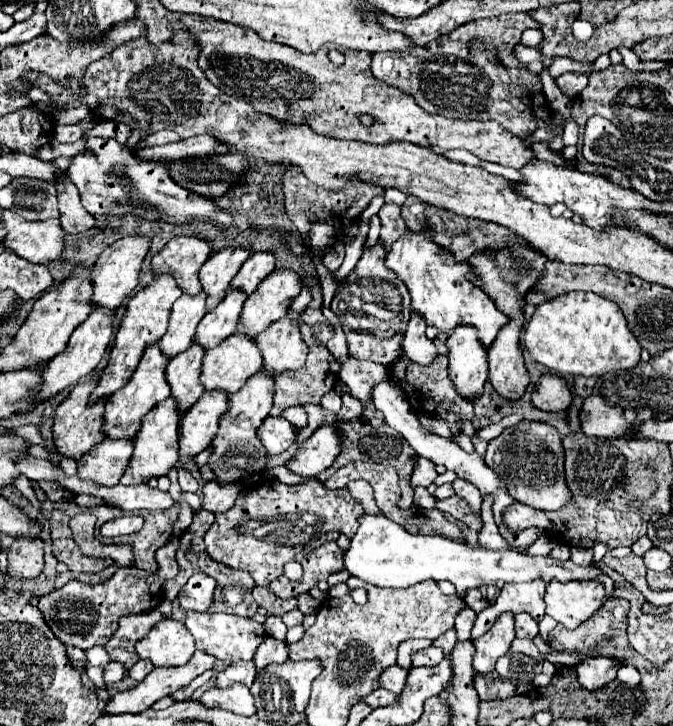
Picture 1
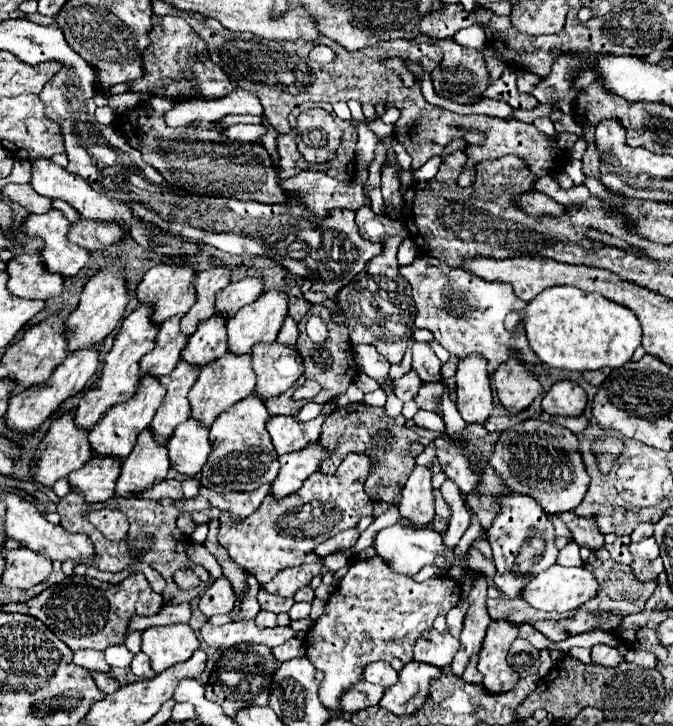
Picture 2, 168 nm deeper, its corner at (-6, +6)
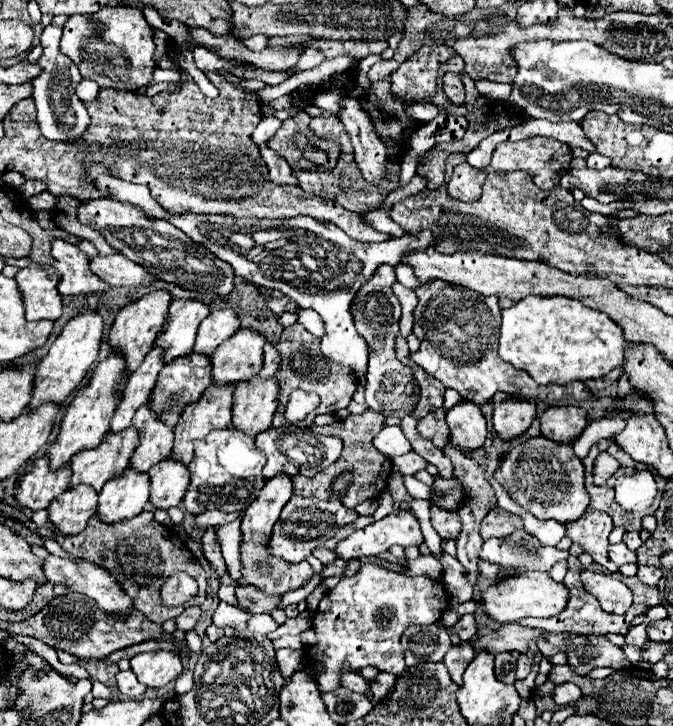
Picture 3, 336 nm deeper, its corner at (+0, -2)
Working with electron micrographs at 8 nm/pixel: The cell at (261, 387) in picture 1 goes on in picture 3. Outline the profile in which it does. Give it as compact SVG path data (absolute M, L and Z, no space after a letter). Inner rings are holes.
M228 426L222 430L210 432L202 444L198 444L192 462L188 464L192 480L184 496L184 506L190 514L200 514L204 510L224 510L238 512L246 510L252 500L256 500L258 492L264 486L262 468L266 464L266 454L254 444L252 436L246 432L238 432Z

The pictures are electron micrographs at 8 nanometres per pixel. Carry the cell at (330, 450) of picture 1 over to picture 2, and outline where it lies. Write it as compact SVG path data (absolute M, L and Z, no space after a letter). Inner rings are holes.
M318 442L312 444L312 448L304 448L300 452L290 452L278 458L280 472L276 480L272 482L270 494L274 498L284 498L292 492L296 492L304 480L318 470L320 464L320 446Z

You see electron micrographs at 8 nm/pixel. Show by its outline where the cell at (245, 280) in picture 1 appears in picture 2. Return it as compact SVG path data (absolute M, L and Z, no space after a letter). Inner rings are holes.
M246 276L240 282L228 284L216 294L216 314L230 320L242 306L254 302L264 290L264 280L260 276Z

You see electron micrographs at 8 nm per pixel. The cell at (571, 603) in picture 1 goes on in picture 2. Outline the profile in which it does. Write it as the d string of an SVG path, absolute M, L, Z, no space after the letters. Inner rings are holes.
M560 564L550 566L548 570L536 574L524 588L522 588L522 600L526 600L536 610L556 610L556 612L570 612L578 606L586 604L590 598L596 596L598 582L586 568L564 568Z

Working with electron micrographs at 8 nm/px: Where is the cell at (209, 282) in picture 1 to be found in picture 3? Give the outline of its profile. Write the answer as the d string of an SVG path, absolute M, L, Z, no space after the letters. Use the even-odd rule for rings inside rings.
M174 300L162 334L156 338L156 346L164 348L164 360L170 362L178 356L186 356L194 348L200 322L210 312L210 306L202 300Z

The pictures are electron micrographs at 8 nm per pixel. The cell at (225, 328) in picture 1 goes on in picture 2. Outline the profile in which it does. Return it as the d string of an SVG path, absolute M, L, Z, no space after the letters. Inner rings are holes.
M212 316L190 336L186 348L180 354L180 360L194 366L206 366L224 356L228 350L226 346L226 320Z

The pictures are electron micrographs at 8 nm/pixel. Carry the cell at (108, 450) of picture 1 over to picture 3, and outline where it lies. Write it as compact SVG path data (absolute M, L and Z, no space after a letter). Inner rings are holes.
M78 484L78 488L68 488L62 496L54 498L48 506L50 522L62 534L78 534L86 528L88 520L96 514L98 492Z

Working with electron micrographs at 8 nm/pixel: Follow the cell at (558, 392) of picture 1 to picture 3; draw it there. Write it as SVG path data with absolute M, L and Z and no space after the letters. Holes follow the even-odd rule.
M578 406L546 408L540 416L542 436L556 442L574 442L586 424L586 410Z

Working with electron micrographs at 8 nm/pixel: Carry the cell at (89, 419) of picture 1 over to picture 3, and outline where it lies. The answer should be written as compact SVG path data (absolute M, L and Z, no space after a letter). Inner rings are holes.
M42 456L30 462L28 472L22 474L14 496L22 506L40 510L48 508L56 496L68 490L68 486L70 486L70 464L66 462L62 468L52 470L48 456Z

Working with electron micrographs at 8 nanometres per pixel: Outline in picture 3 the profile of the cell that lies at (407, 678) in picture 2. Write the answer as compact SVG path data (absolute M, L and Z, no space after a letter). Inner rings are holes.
M382 672L378 674L376 680L372 680L372 690L368 692L368 700L372 704L378 704L378 700L386 700L386 696L390 696L390 692L394 692L394 674Z

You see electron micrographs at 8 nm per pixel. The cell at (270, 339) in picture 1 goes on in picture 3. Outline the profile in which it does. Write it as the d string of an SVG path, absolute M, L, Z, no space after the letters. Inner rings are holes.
M252 376L246 384L238 384L234 390L232 426L252 438L268 430L278 408L278 392L280 384L276 376Z

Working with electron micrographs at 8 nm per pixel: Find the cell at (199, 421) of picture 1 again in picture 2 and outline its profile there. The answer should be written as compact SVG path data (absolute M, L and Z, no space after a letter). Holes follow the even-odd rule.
M192 418L176 428L166 448L170 466L188 478L196 476L204 468L208 452L212 450L208 444L208 430L200 428L200 424L196 424Z

